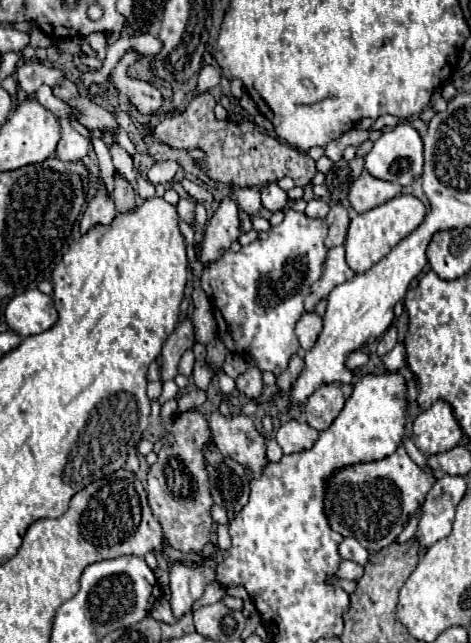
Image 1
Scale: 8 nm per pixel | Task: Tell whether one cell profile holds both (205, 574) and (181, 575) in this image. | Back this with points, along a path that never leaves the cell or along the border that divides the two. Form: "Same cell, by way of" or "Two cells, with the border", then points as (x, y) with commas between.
Same cell, by way of (193, 572)

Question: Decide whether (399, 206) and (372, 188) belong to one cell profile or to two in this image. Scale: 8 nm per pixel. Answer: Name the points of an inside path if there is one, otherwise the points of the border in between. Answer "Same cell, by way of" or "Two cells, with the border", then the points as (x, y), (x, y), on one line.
Two cells, with the border (353, 213), (360, 214), (370, 211), (370, 209), (379, 207), (381, 204), (387, 203), (390, 199), (394, 199), (394, 197), (400, 196), (405, 192)

